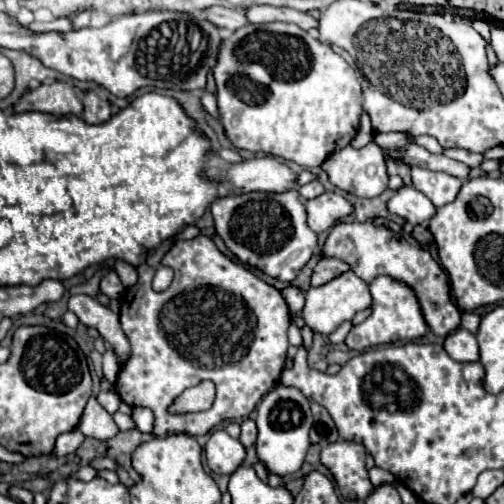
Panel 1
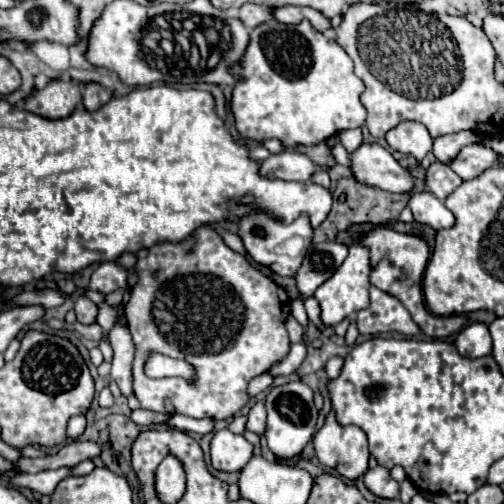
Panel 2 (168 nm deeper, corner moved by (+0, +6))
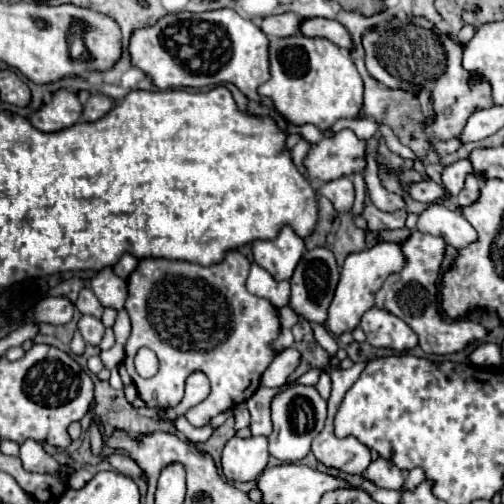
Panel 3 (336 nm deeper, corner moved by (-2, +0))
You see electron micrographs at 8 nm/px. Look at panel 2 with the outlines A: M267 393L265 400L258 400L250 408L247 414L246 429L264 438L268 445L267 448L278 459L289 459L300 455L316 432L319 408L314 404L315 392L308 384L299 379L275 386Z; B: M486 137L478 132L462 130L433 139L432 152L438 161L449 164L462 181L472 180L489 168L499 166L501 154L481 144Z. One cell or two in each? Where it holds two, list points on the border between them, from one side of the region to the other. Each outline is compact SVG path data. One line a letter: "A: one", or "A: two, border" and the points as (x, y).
A: two, border (265, 400), (266, 424), (262, 434), (263, 437)
B: two, border (480, 142), (477, 141), (466, 145), (448, 163)

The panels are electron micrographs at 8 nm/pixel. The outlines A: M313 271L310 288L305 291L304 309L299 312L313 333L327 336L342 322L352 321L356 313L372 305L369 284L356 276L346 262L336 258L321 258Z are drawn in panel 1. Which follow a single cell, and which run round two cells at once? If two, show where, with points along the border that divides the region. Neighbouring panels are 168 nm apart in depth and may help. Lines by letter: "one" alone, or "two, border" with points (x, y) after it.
A: two, border (350, 269), (320, 285), (310, 285)

